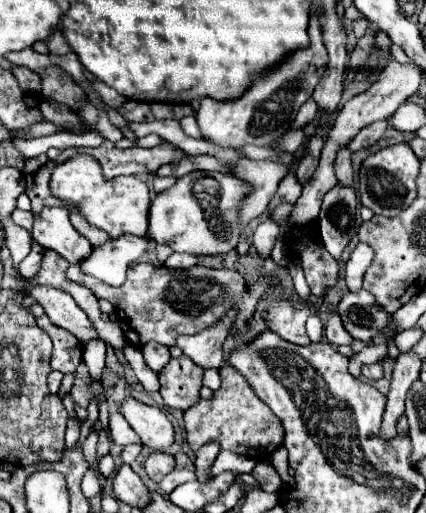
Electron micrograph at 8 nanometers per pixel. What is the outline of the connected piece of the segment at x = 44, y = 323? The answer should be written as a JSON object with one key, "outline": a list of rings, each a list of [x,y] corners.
{"outline":[[[47,316],[37,318],[37,326],[41,330],[45,330],[49,334],[49,338],[53,340],[53,358],[51,358],[51,368],[59,370],[63,374],[67,372],[75,372],[79,362],[81,362],[81,354],[83,354],[83,344],[71,336],[71,332],[55,326]]]}

